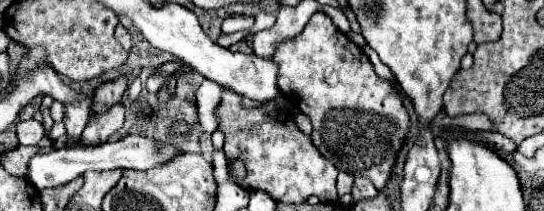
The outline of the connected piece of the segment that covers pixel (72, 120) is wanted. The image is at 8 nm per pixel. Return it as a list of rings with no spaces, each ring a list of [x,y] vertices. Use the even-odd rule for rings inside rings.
[[[87,95],[87,101],[83,101],[83,105],[71,105],[65,109],[65,119],[63,119],[67,129],[65,147],[75,147],[75,141],[81,137],[89,117],[91,117],[91,95]]]

